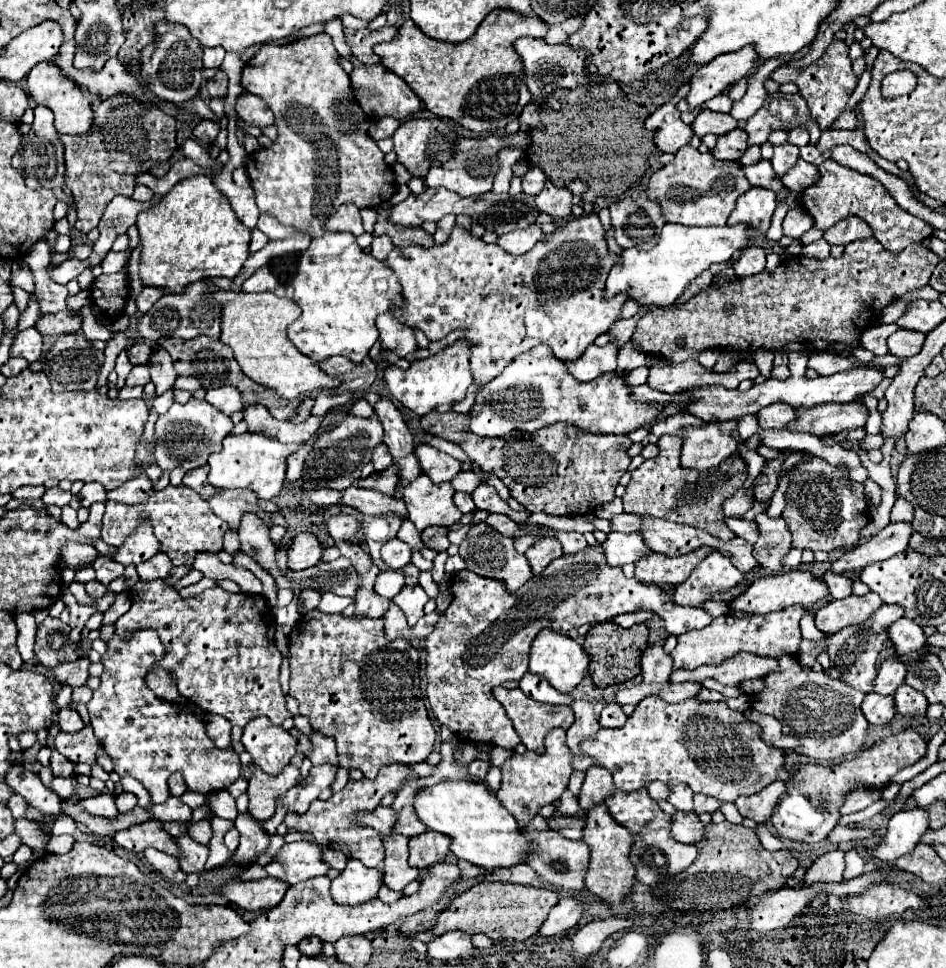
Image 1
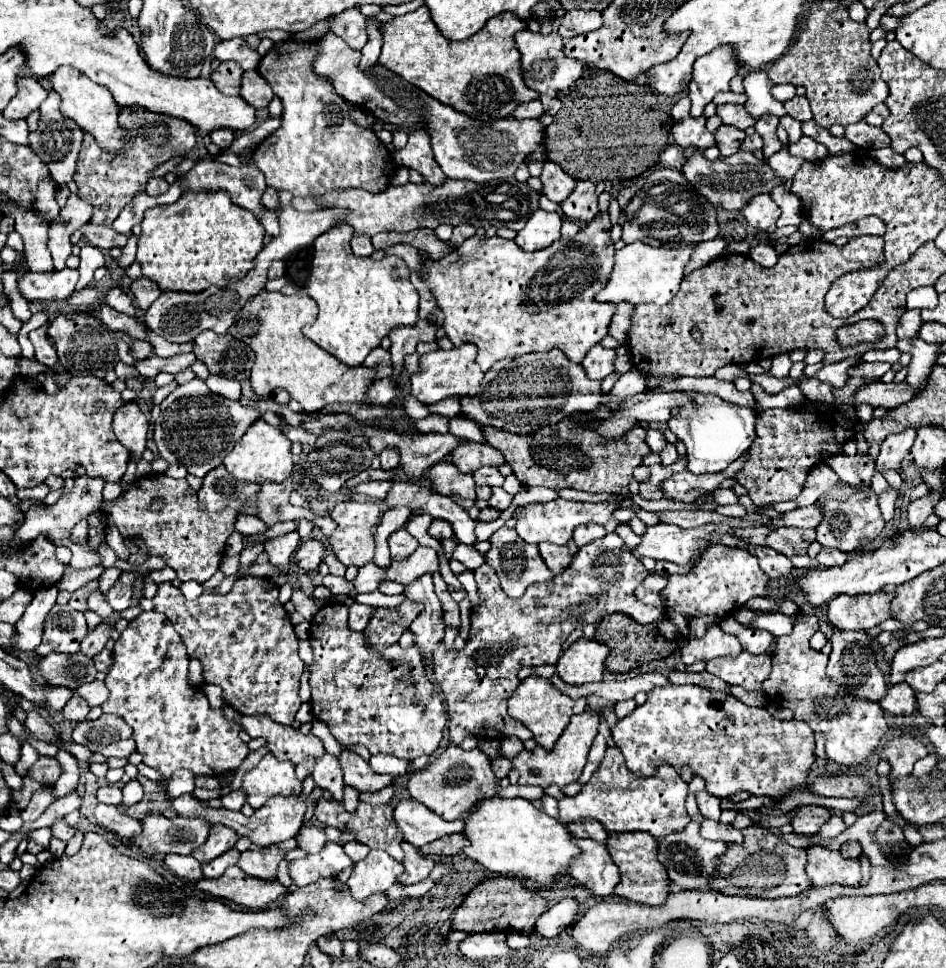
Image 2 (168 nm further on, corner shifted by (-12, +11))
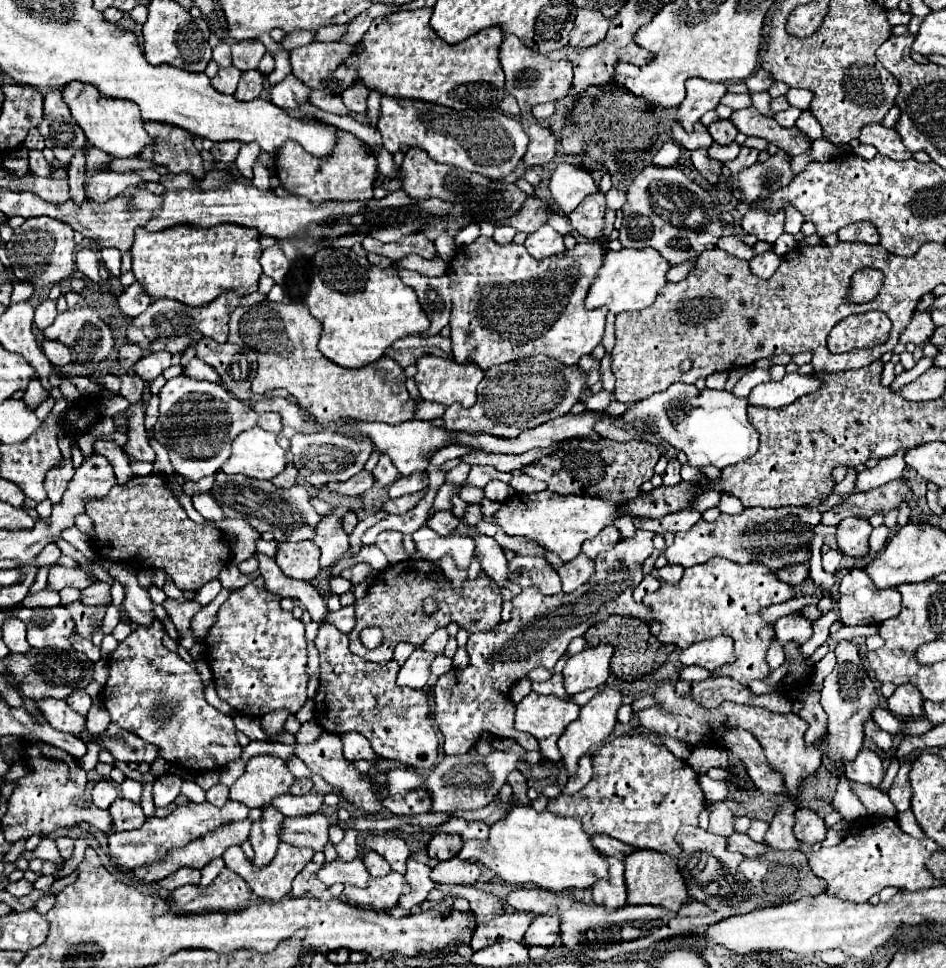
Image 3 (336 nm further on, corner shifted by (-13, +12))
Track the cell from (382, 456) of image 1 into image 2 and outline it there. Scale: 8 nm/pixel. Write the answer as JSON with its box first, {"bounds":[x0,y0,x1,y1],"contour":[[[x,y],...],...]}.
{"bounds":[380,450,398,470],"contour":[[[384,450],[380,454],[380,462],[382,462],[382,470],[398,468],[398,454],[396,454],[396,450]]]}

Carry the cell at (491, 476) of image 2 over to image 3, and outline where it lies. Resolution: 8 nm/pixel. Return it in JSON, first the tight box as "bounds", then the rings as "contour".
{"bounds":[509,475,547,494],"contour":[[[519,475],[519,477],[513,477],[513,481],[509,483],[515,491],[523,494],[537,493],[537,491],[545,491],[547,485],[543,485],[541,481],[535,481],[531,479],[529,475]]]}

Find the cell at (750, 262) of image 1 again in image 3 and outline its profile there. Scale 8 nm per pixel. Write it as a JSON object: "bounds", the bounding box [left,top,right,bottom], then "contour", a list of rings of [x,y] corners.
{"bounds":[749,251,781,279],"contour":[[[765,251],[765,253],[761,253],[761,255],[755,255],[755,257],[749,261],[751,271],[753,271],[757,277],[761,277],[761,279],[769,279],[769,277],[775,273],[775,269],[779,267],[779,263],[781,263],[781,257],[775,255],[773,251]]]}

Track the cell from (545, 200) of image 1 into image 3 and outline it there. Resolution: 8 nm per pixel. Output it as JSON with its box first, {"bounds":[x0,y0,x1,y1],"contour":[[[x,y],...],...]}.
{"bounds":[569,191,605,241],"contour":[[[601,191],[583,199],[583,205],[569,213],[569,221],[573,229],[585,239],[593,241],[603,235],[603,215],[605,215],[605,195]]]}

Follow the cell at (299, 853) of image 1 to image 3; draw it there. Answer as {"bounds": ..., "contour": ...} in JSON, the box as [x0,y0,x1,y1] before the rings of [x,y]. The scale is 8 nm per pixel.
{"bounds":[315,857,369,887],"contour":[[[337,857],[331,863],[323,863],[321,869],[315,873],[315,877],[325,883],[327,887],[331,887],[333,883],[353,883],[357,887],[365,887],[369,873],[361,861],[361,857],[353,859],[353,861],[343,861],[341,857]]]}

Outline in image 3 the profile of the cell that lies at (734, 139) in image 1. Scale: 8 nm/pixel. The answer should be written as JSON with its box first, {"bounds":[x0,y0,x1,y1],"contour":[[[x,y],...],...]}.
{"bounds":[709,121,739,145],"contour":[[[717,121],[717,123],[713,123],[713,125],[709,125],[709,133],[711,133],[711,137],[713,137],[713,141],[715,143],[719,143],[719,145],[729,145],[729,143],[733,143],[735,141],[735,135],[739,133],[737,129],[735,129],[735,125],[731,123],[731,121]]]}

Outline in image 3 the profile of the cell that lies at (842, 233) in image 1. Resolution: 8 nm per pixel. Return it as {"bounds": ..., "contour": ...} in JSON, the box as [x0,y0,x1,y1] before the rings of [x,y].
{"bounds":[839,221,879,243],"contour":[[[867,221],[851,223],[839,229],[839,241],[863,241],[863,243],[879,243],[879,233],[875,233],[875,225],[867,225]]]}

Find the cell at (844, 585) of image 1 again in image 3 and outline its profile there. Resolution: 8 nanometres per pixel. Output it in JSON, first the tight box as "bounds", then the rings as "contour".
{"bounds":[823,549,843,573],"contour":[[[831,549],[823,555],[823,569],[829,571],[829,573],[835,573],[839,569],[839,561],[841,561],[843,553],[837,551],[837,549]]]}

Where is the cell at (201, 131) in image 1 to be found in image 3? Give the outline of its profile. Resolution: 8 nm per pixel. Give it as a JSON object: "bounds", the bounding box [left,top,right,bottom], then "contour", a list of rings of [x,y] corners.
{"bounds":[211,141,241,165],"contour":[[[217,141],[217,143],[213,145],[211,153],[213,153],[215,161],[223,161],[223,163],[231,165],[231,163],[237,159],[239,147],[241,147],[241,143],[239,143],[239,141],[223,141],[223,143],[221,143],[221,141]]]}

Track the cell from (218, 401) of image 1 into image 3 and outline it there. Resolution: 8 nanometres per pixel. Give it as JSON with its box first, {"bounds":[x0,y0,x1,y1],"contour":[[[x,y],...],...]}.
{"bounds":[183,359,219,383],"contour":[[[193,359],[189,365],[185,365],[183,373],[189,377],[195,377],[195,379],[205,379],[209,383],[219,383],[219,375],[215,373],[215,369],[211,369],[207,363],[203,363],[199,359]]]}

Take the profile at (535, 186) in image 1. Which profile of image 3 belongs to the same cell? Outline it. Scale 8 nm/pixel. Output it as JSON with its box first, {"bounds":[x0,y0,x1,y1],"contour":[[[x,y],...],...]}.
{"bounds":[549,163,597,213],"contour":[[[559,163],[549,179],[551,197],[555,199],[561,213],[571,213],[583,197],[597,191],[597,185],[591,179],[591,173],[569,163]]]}

